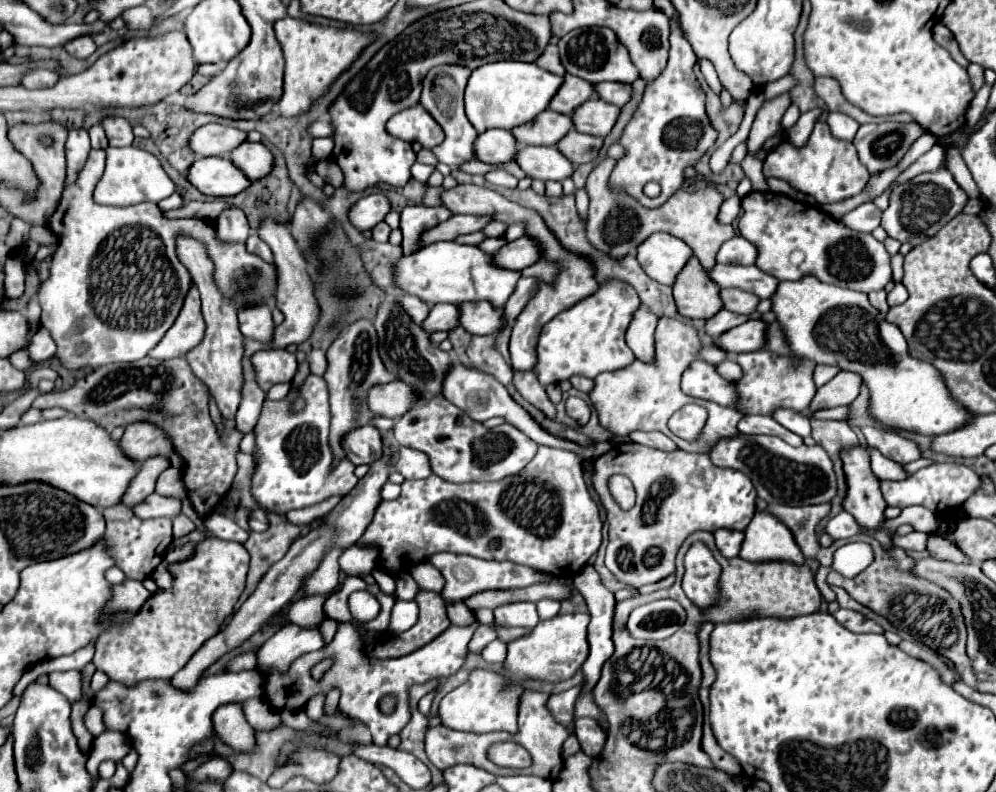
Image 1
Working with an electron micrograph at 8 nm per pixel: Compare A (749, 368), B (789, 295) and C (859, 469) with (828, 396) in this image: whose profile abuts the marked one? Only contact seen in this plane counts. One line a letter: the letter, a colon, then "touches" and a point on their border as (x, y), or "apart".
A: touches (811, 400)
B: touches (855, 373)
C: apart

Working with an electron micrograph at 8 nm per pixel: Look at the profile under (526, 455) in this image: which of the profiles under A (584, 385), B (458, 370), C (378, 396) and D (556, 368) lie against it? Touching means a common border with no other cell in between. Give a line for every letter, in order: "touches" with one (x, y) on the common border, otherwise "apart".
A: apart
B: touches (461, 409)
C: touches (407, 411)
D: apart

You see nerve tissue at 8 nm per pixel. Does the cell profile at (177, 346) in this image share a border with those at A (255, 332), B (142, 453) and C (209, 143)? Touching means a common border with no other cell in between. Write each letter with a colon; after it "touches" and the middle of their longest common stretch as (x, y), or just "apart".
A: apart
B: apart
C: apart

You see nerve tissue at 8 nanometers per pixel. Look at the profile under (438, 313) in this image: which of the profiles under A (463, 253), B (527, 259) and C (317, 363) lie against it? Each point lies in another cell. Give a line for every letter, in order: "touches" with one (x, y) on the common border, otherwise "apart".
A: touches (443, 303)
B: apart
C: apart

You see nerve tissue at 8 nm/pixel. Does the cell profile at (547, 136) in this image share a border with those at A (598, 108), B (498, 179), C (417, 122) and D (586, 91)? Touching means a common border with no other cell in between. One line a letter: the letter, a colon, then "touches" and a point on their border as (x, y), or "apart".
A: touches (571, 121)
B: apart
C: apart
D: touches (558, 111)

